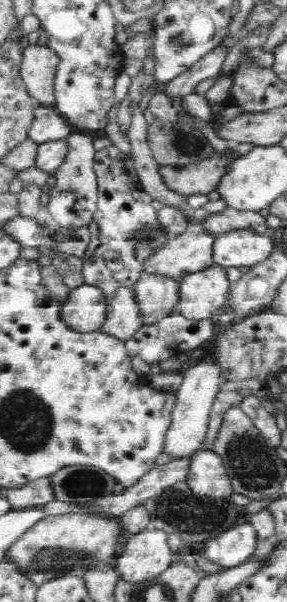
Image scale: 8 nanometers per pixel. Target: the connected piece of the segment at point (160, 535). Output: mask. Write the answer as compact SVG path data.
M145 530L127 537L123 552L113 563L121 579L132 584L150 581L175 563L176 554L168 545L166 531Z

